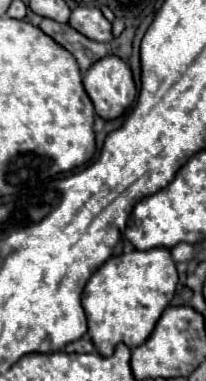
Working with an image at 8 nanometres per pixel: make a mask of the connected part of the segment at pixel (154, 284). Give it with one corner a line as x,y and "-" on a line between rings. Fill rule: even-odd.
155,247
155,249
147,249
147,251
135,249
131,253
111,257
107,263
103,263
93,273
93,277
87,281
87,287
83,291
83,309
87,315
89,335
91,335
95,349
101,355
109,357
109,355
113,355
113,349
117,343
125,343
131,349
141,345
151,335
151,329
155,327
155,321
161,317
163,309
171,303
171,299
175,295
175,287
177,287
175,261
171,259
171,253
163,247

